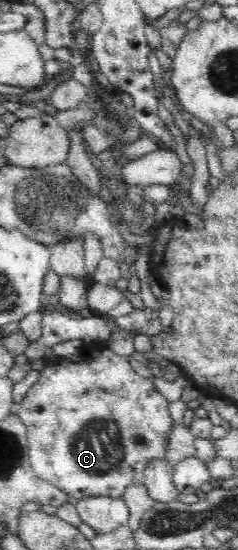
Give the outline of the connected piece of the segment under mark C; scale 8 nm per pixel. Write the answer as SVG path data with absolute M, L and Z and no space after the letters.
M101 350L100 355L83 354L83 352L73 354L71 357L55 358L51 366L46 366L39 374L35 386L29 390L25 399L20 403L21 409L17 412L18 417L26 426L28 438L28 455L33 473L41 478L41 481L53 483L53 486L65 491L65 494L77 499L91 498L93 496L111 496L122 498L125 490L133 484L144 484L145 470L149 462L156 459L166 459L168 450L167 440L171 434L174 420L169 413L170 403L156 390L151 378L141 377L127 357L114 354L111 350Z

